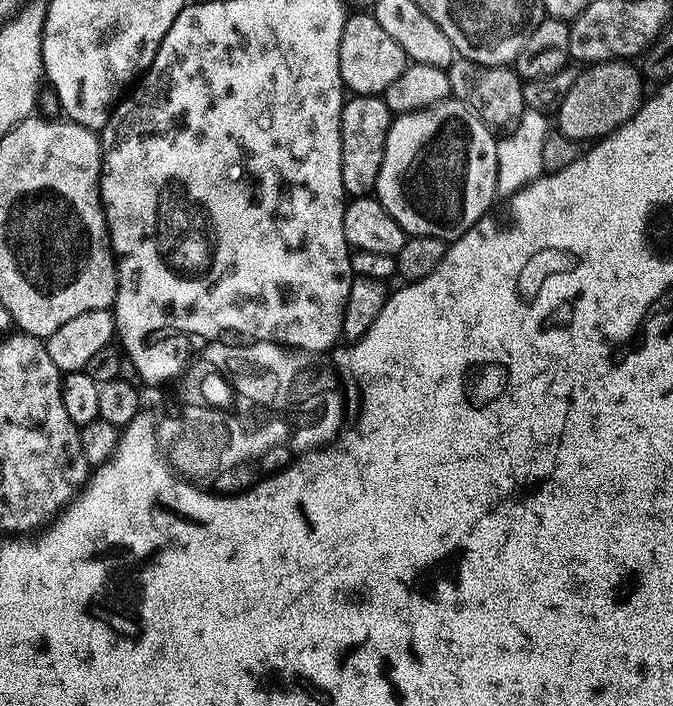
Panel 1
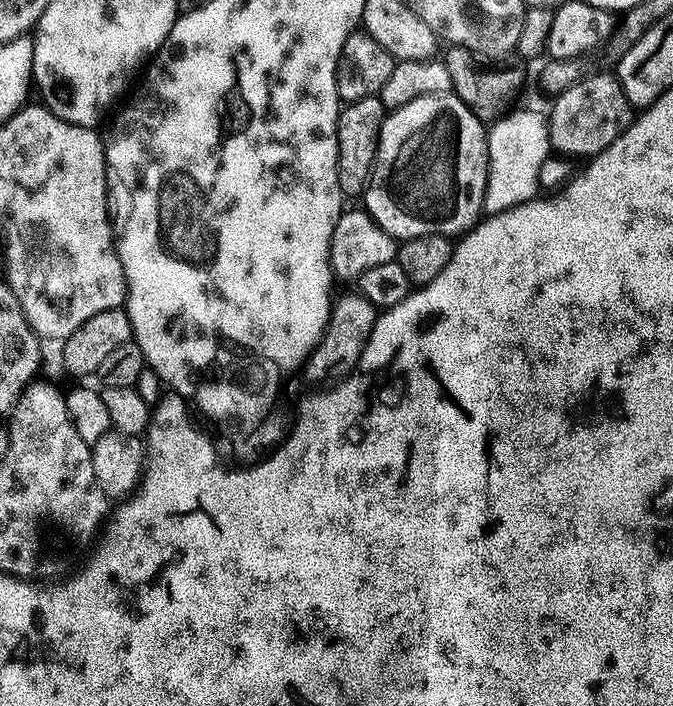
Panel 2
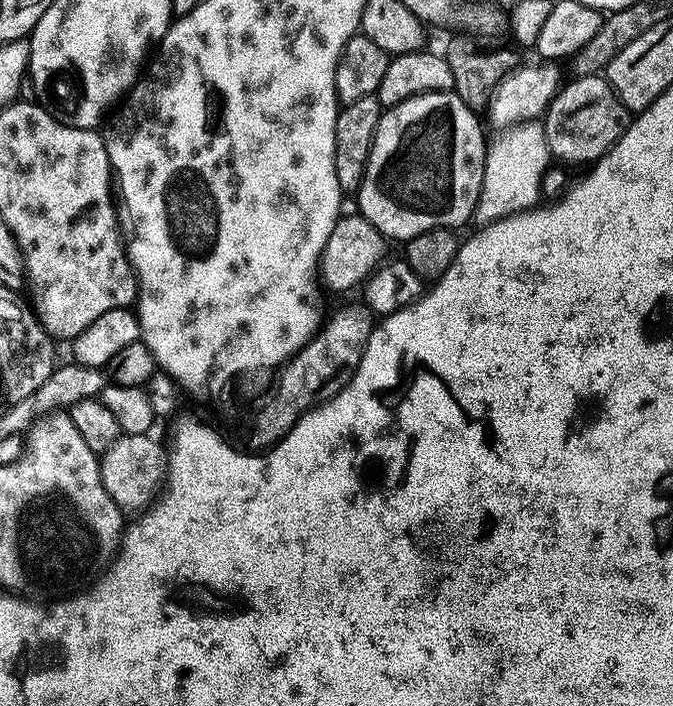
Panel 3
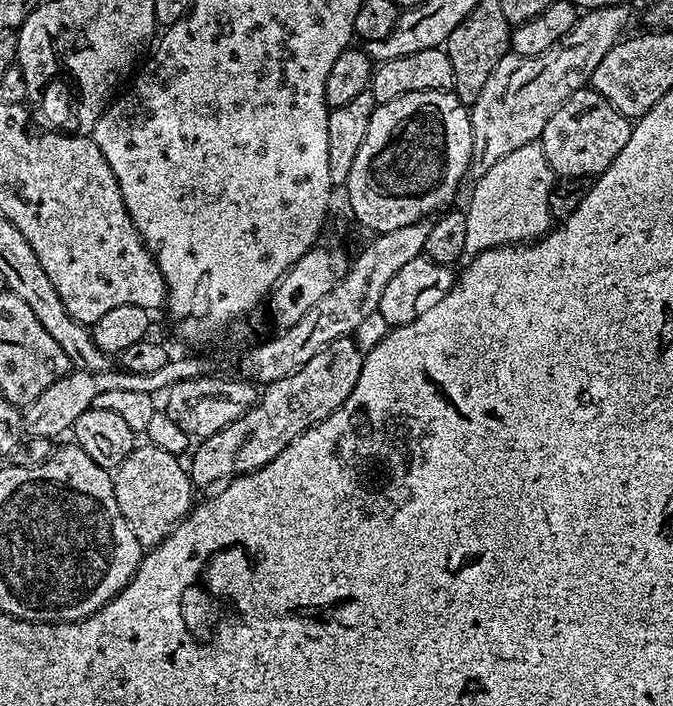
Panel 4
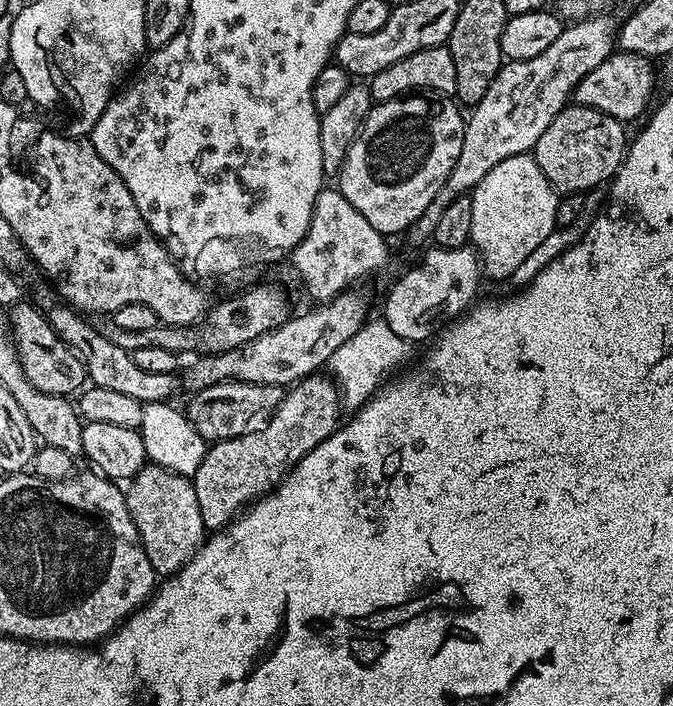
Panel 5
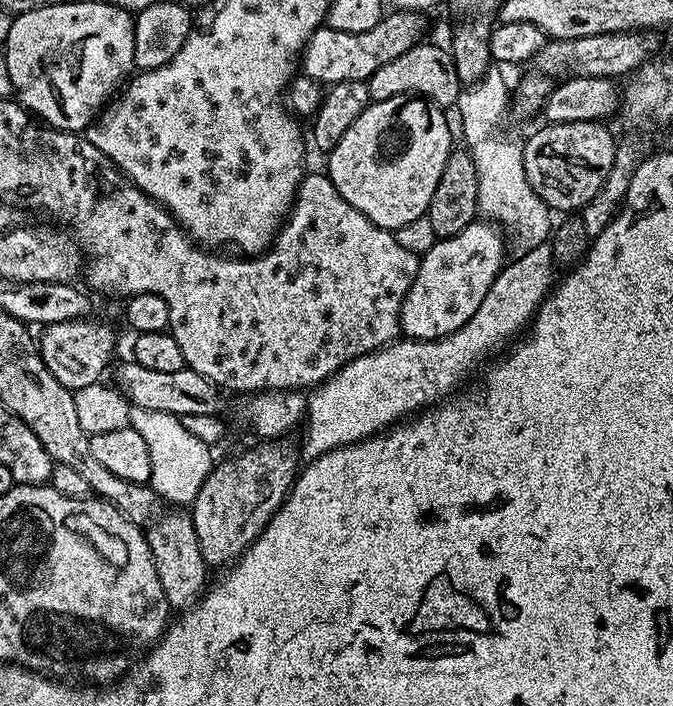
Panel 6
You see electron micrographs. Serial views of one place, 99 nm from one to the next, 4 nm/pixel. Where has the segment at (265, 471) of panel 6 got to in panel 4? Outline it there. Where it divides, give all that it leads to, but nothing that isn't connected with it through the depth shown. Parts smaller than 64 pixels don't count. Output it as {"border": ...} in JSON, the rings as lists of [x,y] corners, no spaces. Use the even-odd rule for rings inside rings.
{"border":[[[343,336],[330,342],[326,350],[318,350],[318,354],[314,354],[306,366],[294,370],[294,374],[286,374],[286,378],[278,378],[278,382],[267,385],[259,393],[256,405],[242,414],[238,422],[230,422],[230,426],[218,430],[218,434],[210,434],[197,443],[200,445],[196,453],[195,448],[191,453],[193,485],[197,489],[219,485],[233,476],[245,476],[274,462],[294,438],[301,436],[307,428],[322,423],[342,406],[342,402],[346,402],[346,398],[350,398],[350,390],[354,390],[358,382],[363,361],[364,352],[360,345],[352,336]]]}

